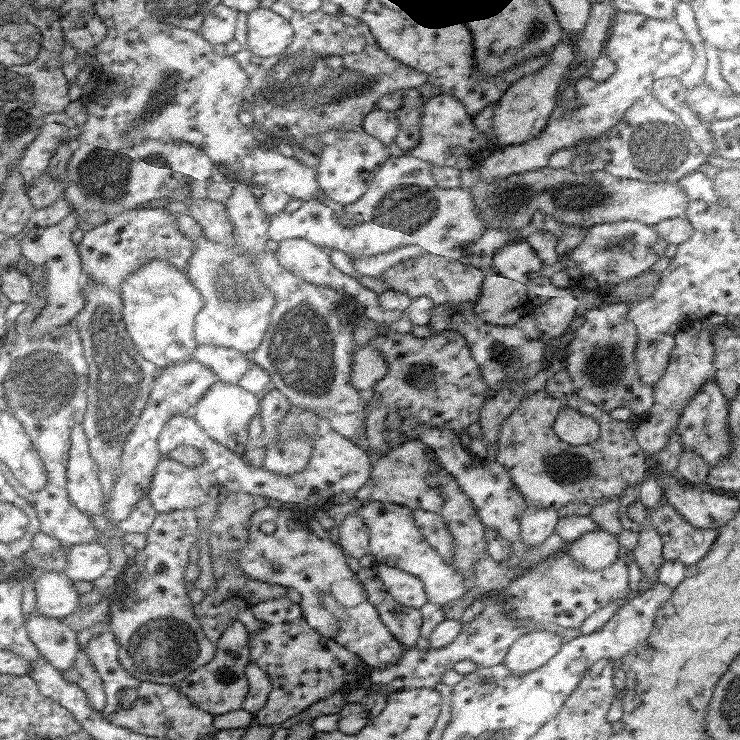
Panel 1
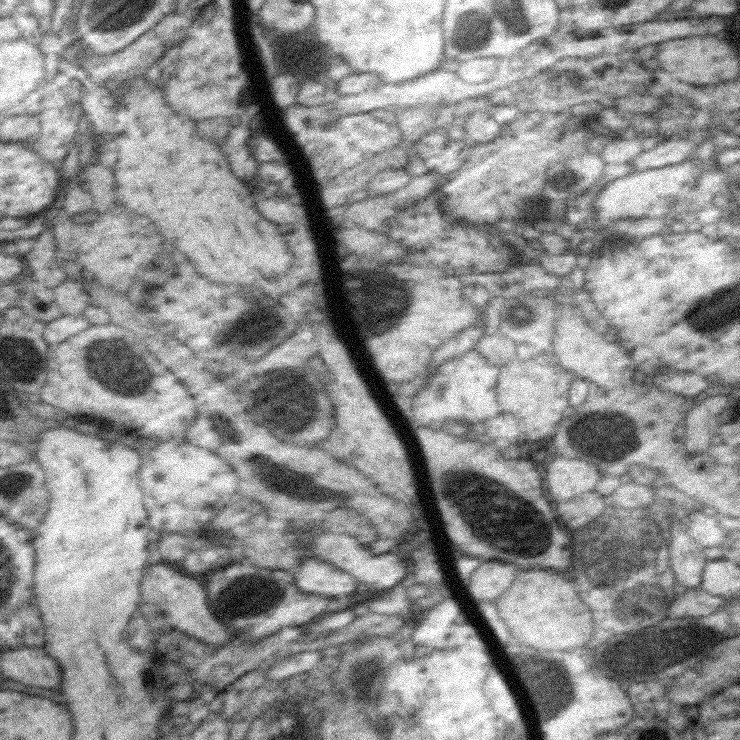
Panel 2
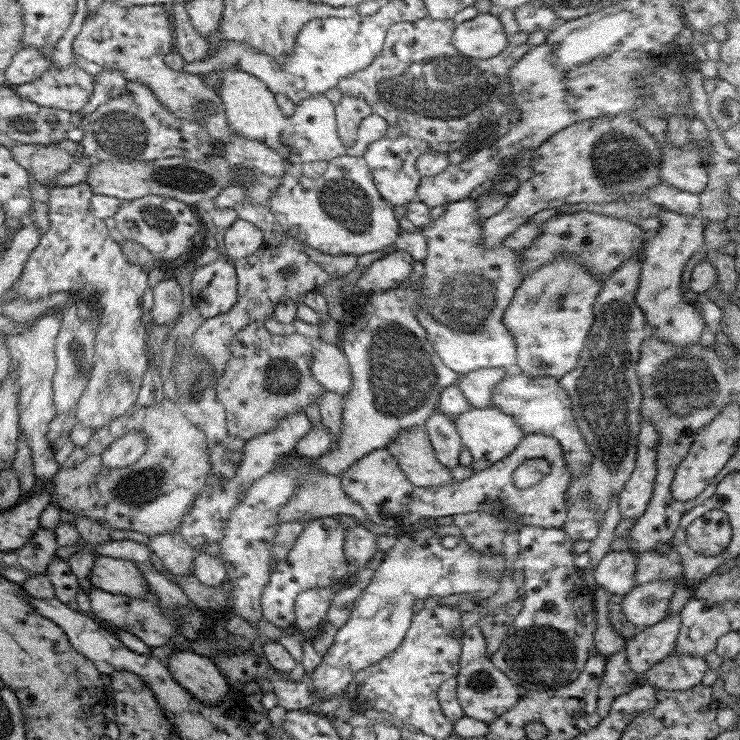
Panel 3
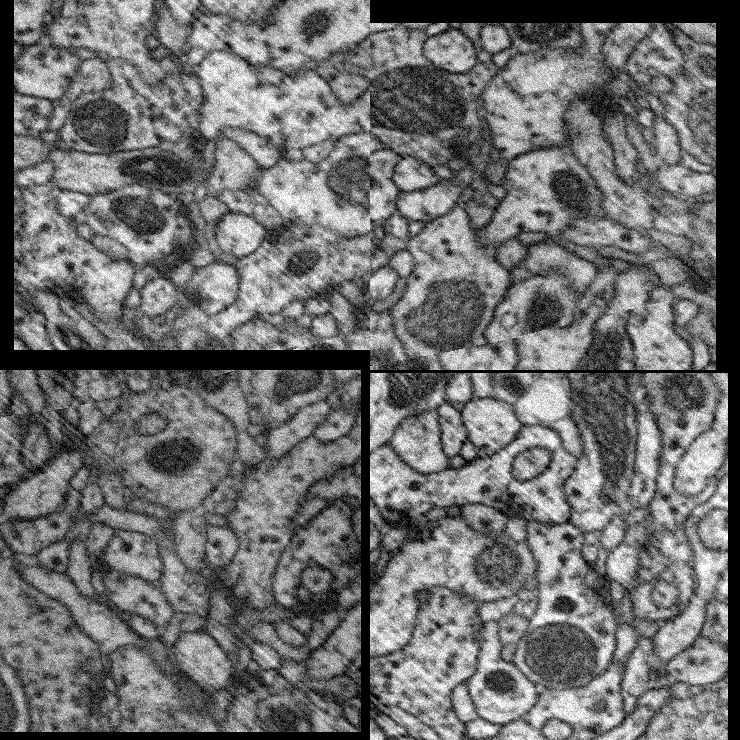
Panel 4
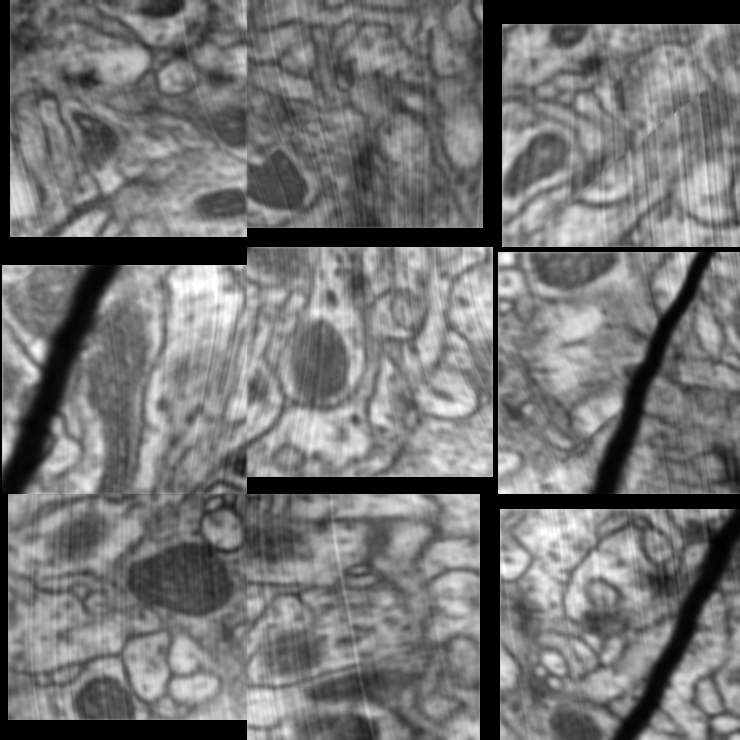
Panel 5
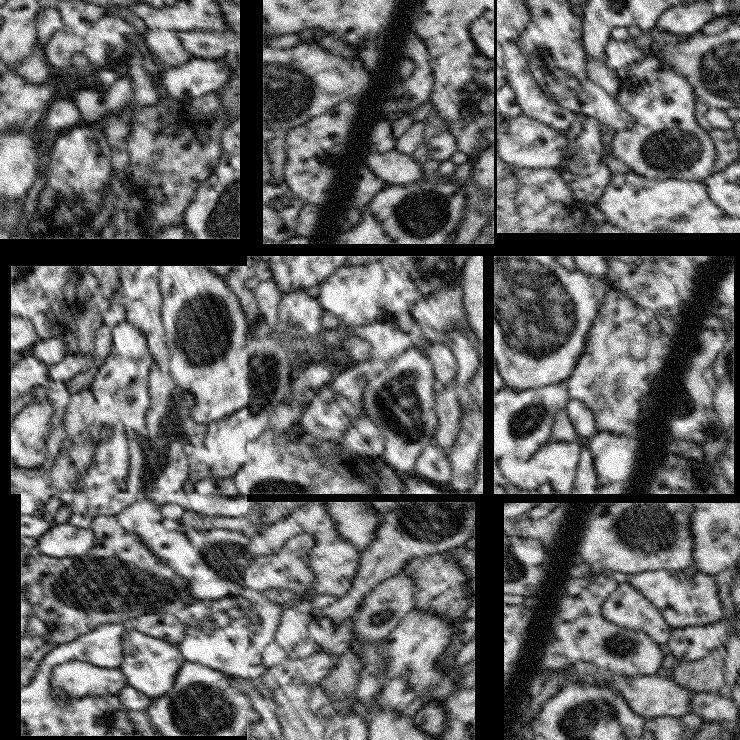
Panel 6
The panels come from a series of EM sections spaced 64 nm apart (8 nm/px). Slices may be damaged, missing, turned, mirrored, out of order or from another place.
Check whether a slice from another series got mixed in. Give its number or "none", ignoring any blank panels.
2

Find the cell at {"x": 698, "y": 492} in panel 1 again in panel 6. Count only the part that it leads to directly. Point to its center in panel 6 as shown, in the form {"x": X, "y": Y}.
{"x": 198, "y": 8}

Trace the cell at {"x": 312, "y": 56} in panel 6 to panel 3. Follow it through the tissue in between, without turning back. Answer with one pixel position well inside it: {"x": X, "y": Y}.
{"x": 416, "y": 568}

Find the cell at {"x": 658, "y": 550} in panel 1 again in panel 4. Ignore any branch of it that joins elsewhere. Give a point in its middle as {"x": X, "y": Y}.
{"x": 78, "y": 562}

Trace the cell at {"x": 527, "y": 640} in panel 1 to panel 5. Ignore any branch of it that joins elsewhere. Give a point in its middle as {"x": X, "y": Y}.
{"x": 464, "y": 138}

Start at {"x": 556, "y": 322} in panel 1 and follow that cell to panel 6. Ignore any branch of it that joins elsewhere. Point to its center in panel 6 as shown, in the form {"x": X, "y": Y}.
{"x": 298, "y": 313}

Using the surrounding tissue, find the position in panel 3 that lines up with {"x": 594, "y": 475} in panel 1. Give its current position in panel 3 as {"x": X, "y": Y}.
{"x": 104, "y": 503}

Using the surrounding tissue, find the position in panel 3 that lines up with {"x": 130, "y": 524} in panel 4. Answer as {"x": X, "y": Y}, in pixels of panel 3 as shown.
{"x": 111, "y": 551}

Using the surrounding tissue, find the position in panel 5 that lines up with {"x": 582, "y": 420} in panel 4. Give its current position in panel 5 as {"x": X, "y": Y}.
{"x": 89, "y": 404}

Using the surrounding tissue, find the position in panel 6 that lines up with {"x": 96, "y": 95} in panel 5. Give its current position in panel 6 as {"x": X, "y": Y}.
{"x": 385, "y": 342}

